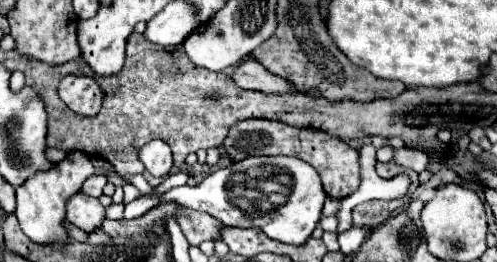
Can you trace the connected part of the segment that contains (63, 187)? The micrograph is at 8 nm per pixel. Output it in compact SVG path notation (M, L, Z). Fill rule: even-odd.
M70 152L70 156L58 164L54 164L52 170L48 172L38 172L32 178L28 178L18 190L16 190L16 218L20 222L22 232L36 244L42 246L66 246L68 244L68 234L64 228L66 220L66 200L70 196L78 194L86 178L90 176L108 176L106 170L94 168L92 162L88 160L86 154L82 152Z

